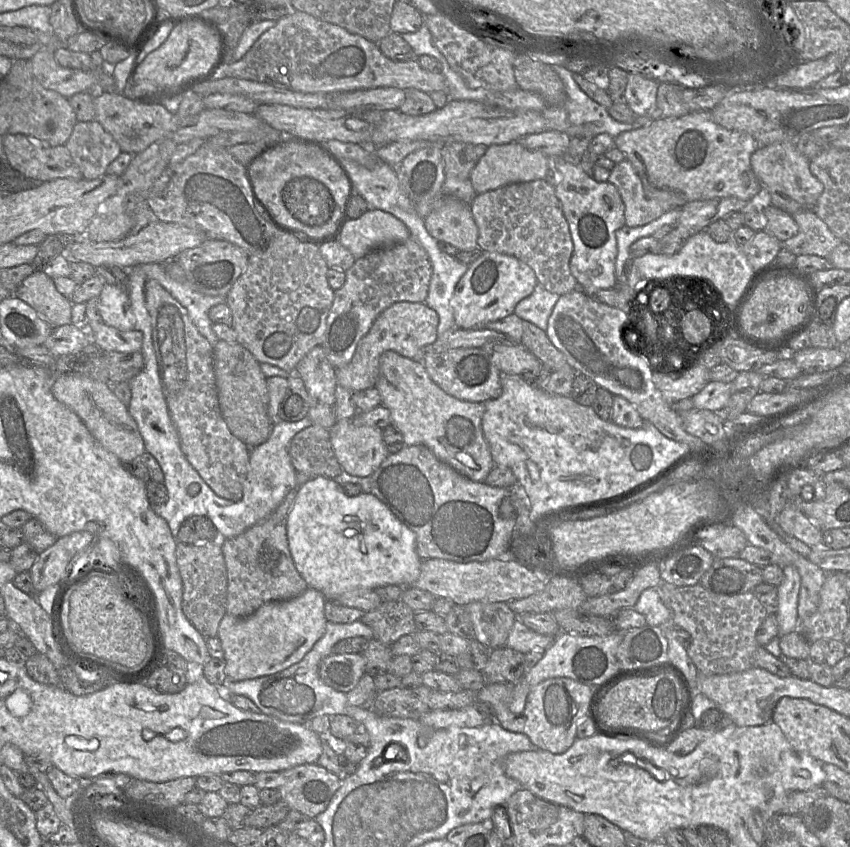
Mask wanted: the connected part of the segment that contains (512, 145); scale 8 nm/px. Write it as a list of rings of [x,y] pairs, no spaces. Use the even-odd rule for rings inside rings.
[[[517,141],[488,146],[470,174],[470,181],[476,192],[481,194],[490,190],[520,182],[544,179],[550,168],[550,158],[540,151],[530,150]]]

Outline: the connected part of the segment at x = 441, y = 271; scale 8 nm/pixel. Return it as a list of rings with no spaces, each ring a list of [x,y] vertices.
[[[407,211],[407,213],[402,214],[403,216],[400,216],[400,220],[408,227],[411,237],[417,240],[426,250],[432,263],[432,276],[430,279],[429,291],[425,304],[435,310],[438,314],[439,323],[437,337],[440,337],[455,328],[451,298],[457,283],[467,271],[470,264],[464,264],[458,261],[455,256],[441,251],[439,248],[439,242],[428,233],[424,225],[424,219],[415,211]]]

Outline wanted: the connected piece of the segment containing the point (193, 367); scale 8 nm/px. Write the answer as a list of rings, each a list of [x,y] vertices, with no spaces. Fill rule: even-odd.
[[[147,280],[144,295],[161,383],[181,450],[219,497],[239,501],[243,497],[249,471],[250,448],[232,434],[222,416],[216,389],[213,346],[199,333],[186,309],[159,282]]]

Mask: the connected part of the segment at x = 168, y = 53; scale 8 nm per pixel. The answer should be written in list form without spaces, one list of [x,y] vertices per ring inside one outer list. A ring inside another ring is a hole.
[[[209,20],[183,22],[173,28],[168,38],[130,72],[122,94],[140,100],[146,94],[160,93],[181,84],[185,79],[211,70],[221,59],[225,42],[218,27]]]

